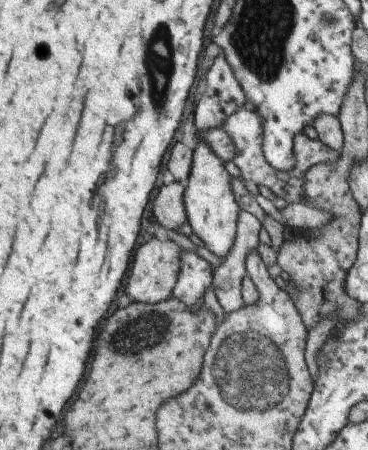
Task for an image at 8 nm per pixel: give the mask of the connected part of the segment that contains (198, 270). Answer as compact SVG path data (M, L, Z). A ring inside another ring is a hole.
M181 249L179 278L172 290L172 296L188 307L204 304L203 295L212 284L214 269L208 261L196 253Z

